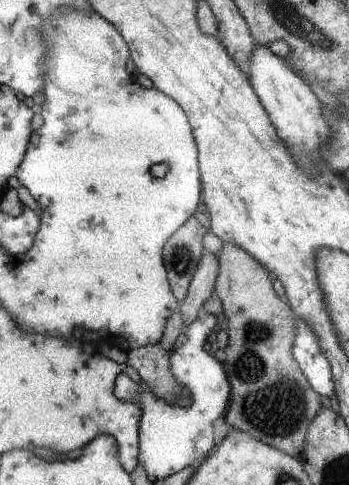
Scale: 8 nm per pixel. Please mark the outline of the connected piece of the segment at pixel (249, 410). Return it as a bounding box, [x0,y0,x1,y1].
[214,243,322,459]

